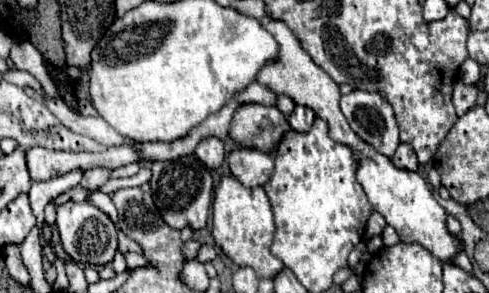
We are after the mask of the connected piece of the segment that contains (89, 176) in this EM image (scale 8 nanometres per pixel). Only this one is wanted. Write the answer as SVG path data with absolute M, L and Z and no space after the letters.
M92 168L92 170L86 170L84 172L84 178L82 178L82 186L90 188L90 190L98 190L102 184L106 184L106 180L110 180L110 172L108 168Z

